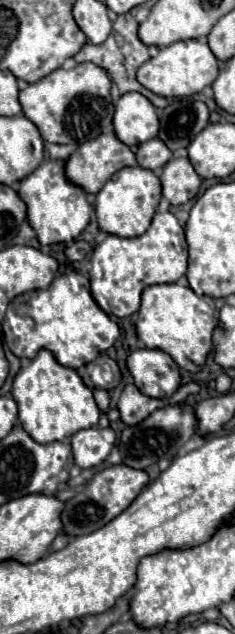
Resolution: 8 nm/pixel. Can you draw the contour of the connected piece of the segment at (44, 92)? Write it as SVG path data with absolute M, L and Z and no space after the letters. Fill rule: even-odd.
M81 63L71 71L55 69L45 79L29 85L19 93L19 103L23 115L37 125L43 141L81 145L101 135L101 131L113 129L113 101L109 87L111 81L101 67L97 67L95 63Z

